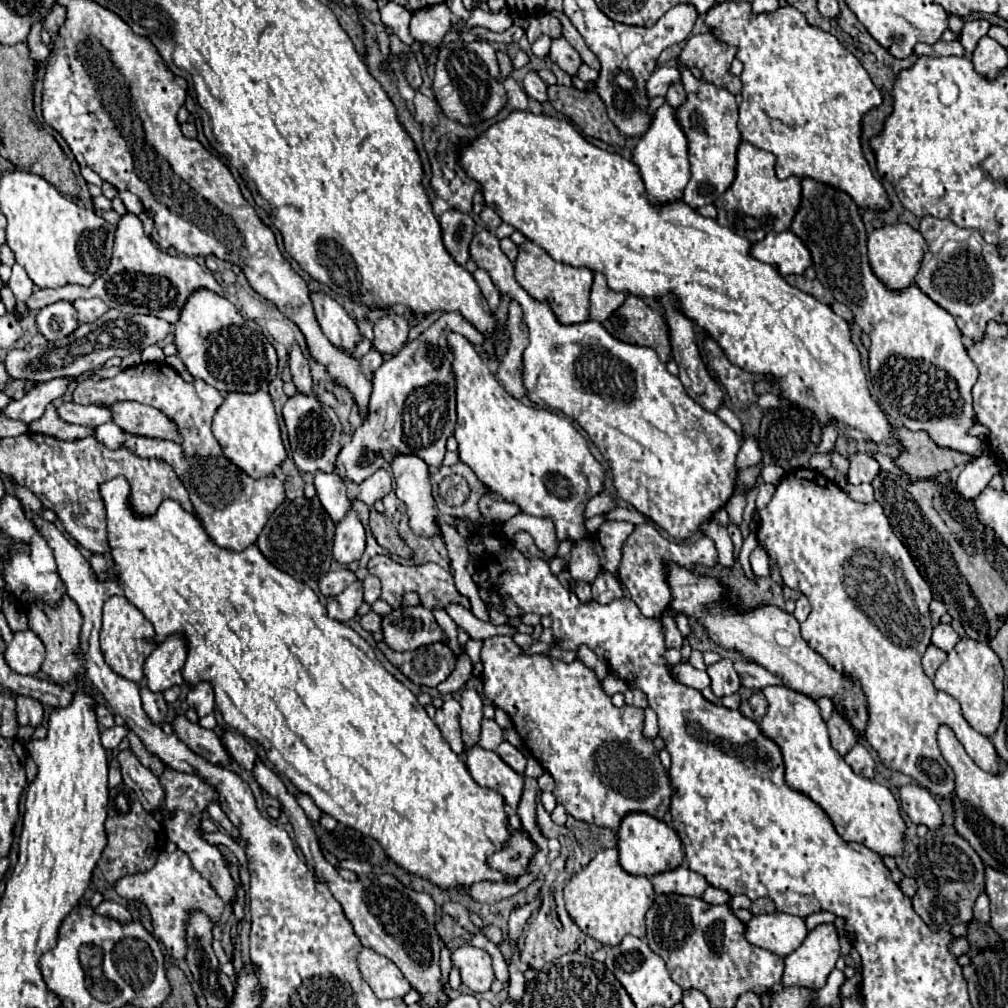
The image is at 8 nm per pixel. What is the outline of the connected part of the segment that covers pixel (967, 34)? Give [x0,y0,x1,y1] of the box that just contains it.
[960,20,990,58]

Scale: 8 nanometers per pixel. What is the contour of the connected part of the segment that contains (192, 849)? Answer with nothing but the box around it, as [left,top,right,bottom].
[160,768,236,902]

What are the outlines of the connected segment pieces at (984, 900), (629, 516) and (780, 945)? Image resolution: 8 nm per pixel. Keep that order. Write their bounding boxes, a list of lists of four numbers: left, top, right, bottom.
[[974,894,990,924],[606,508,650,524],[746,914,808,956]]

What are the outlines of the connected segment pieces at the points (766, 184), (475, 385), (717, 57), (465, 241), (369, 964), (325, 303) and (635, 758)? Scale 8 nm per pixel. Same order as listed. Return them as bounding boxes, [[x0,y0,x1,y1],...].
[[714,142,800,242],[448,334,606,542],[678,32,742,102],[440,208,476,266],[358,948,408,998],[310,292,362,354],[482,636,674,830]]

